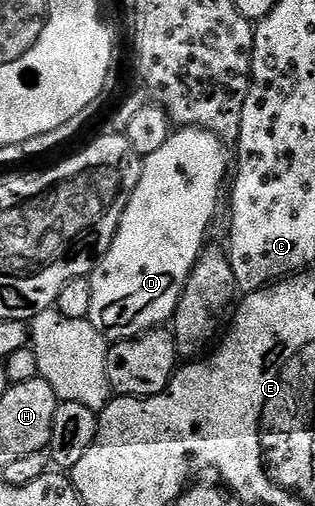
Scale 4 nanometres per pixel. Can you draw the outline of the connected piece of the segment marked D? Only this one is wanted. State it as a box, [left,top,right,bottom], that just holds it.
[87,126,230,340]

